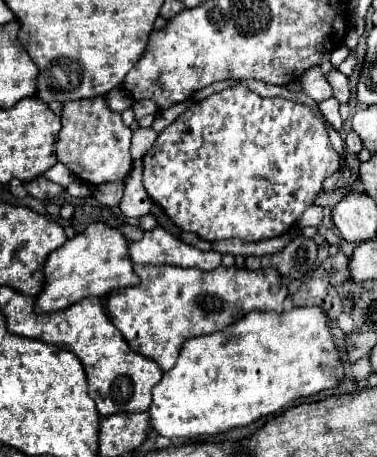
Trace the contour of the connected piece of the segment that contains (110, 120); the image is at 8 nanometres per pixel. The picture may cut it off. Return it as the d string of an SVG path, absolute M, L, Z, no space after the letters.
M105 96L63 102L61 124L63 128L55 146L57 160L65 164L79 180L97 186L103 182L121 182L127 178L133 166L133 158L129 154L131 128L123 124L119 112L113 112L107 106Z

